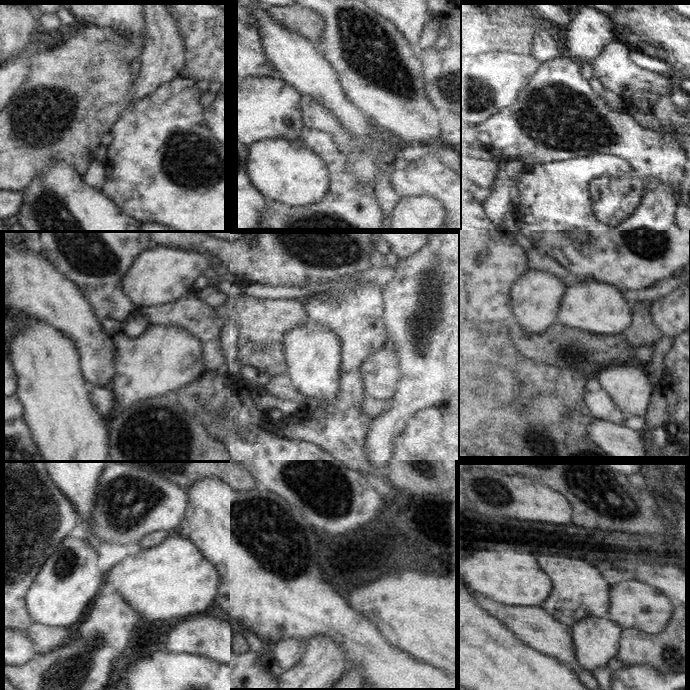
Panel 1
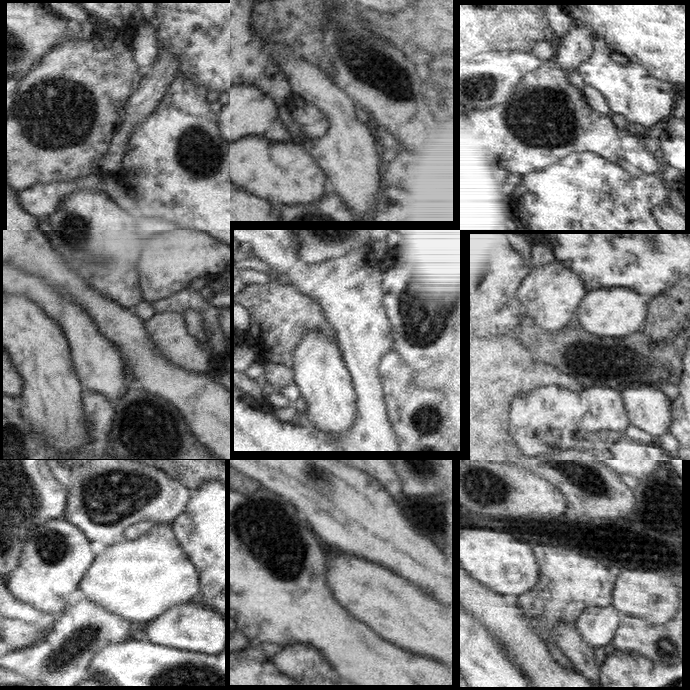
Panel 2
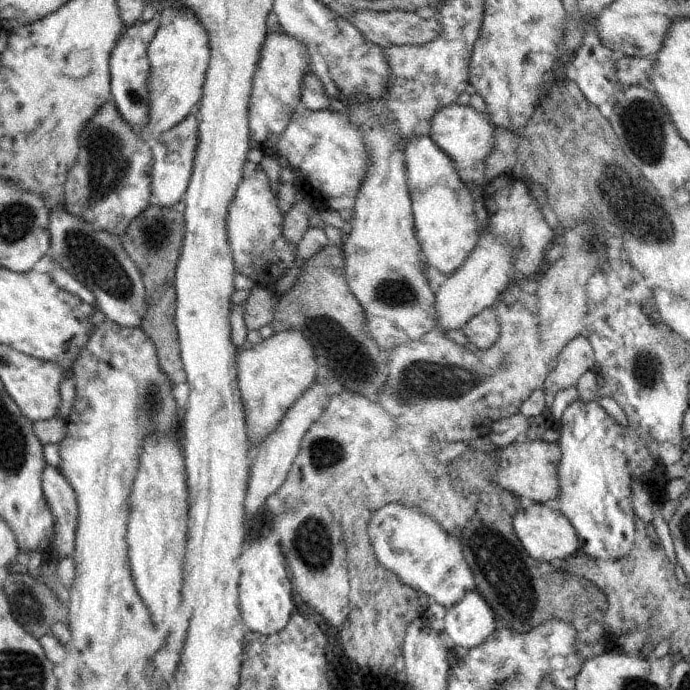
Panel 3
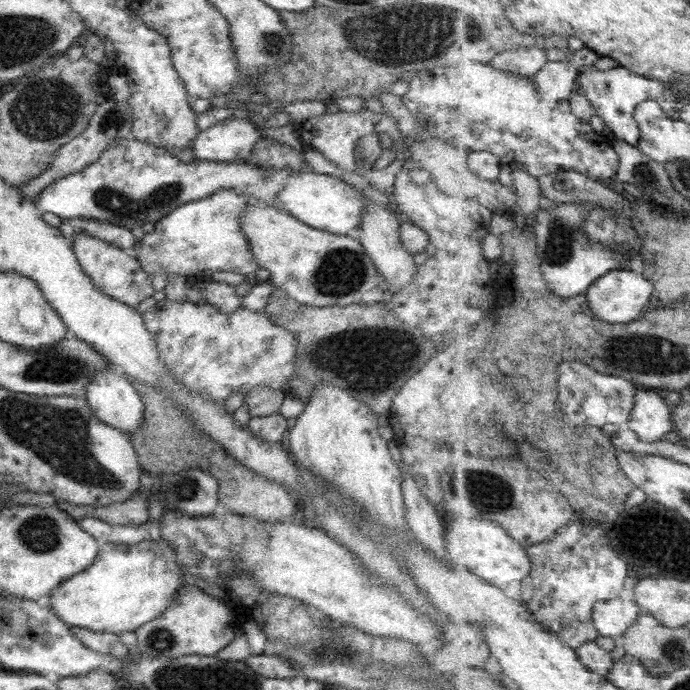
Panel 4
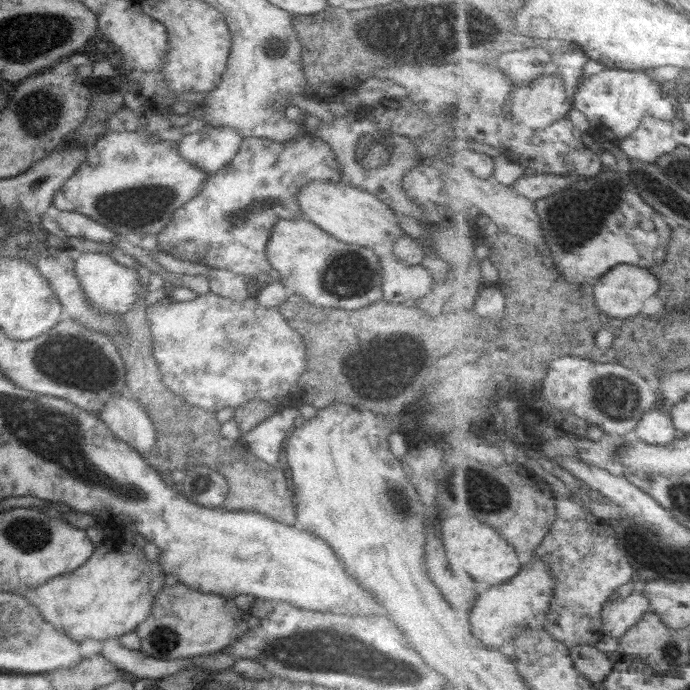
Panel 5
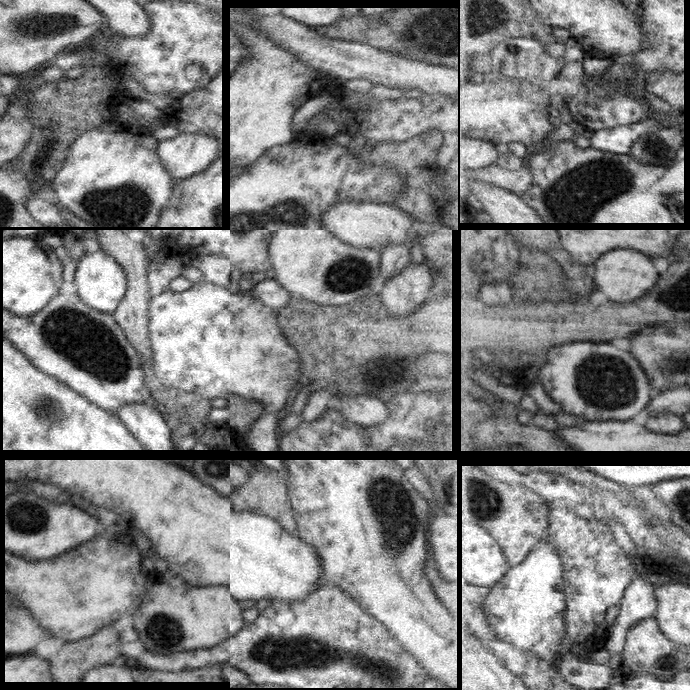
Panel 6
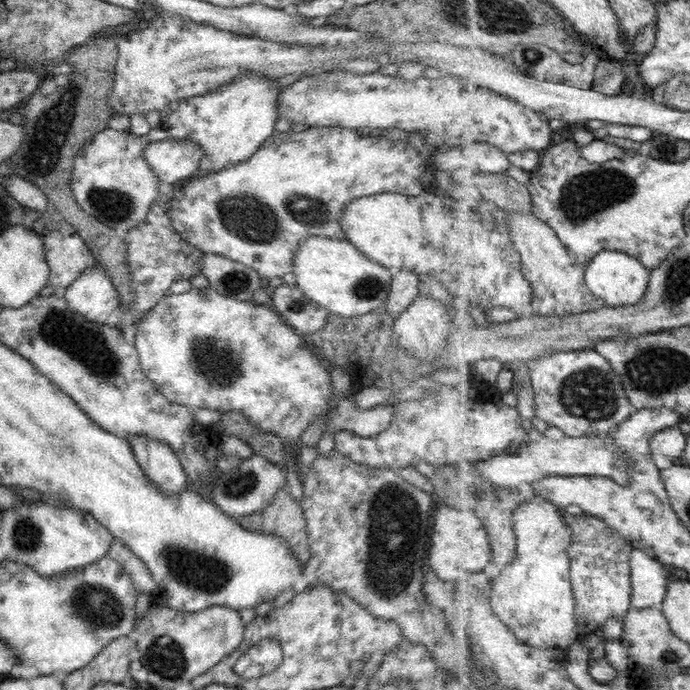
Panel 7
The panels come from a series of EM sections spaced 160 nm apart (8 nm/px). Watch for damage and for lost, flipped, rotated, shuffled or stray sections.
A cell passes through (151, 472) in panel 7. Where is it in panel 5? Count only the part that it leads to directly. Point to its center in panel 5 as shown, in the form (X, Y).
(128, 422)

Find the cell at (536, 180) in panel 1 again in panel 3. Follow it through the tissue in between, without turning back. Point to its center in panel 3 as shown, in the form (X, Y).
(601, 459)

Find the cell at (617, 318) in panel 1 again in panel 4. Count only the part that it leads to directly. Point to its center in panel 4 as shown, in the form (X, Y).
(621, 297)

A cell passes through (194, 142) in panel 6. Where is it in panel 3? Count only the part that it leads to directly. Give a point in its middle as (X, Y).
(466, 137)

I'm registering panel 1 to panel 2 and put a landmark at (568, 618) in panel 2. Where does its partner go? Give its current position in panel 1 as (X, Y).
(570, 626)

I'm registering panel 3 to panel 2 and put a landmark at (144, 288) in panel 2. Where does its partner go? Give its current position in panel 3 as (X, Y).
(268, 141)

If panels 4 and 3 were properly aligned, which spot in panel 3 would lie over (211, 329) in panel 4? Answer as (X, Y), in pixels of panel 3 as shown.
(272, 228)

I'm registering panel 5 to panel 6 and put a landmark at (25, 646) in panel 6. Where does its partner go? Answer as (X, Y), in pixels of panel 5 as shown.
(27, 660)

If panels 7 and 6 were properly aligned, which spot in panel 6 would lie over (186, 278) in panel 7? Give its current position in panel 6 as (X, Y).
(188, 275)

